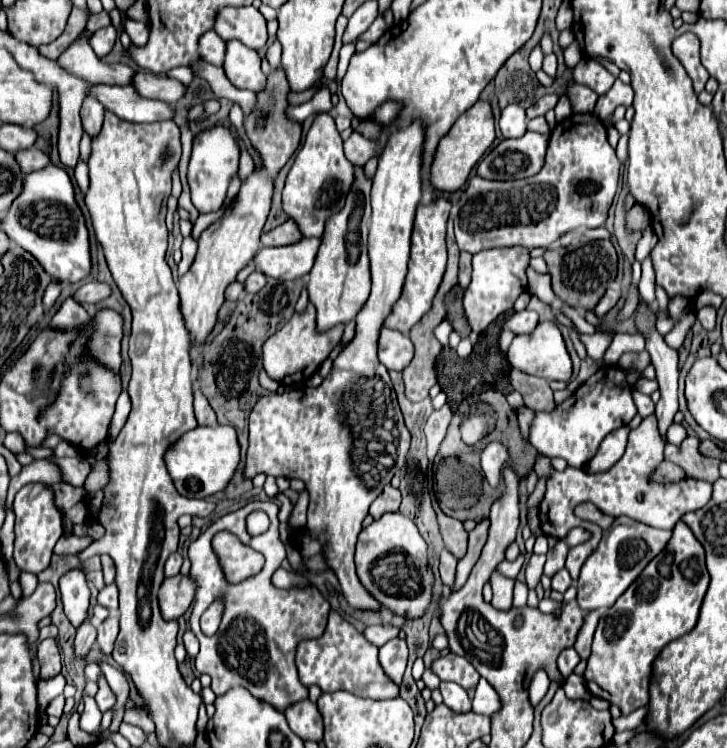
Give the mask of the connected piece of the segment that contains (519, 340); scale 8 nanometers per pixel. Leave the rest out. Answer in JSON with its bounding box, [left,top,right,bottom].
[507,322,571,382]

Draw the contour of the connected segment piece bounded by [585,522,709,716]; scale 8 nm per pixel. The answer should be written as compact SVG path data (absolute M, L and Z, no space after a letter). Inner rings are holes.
M677 522L673 528L673 540L669 540L665 552L653 558L649 568L645 568L645 572L641 572L635 584L627 588L625 596L621 596L621 600L617 600L617 604L613 604L613 608L605 612L605 618L601 616L597 632L595 632L595 640L593 640L593 652L587 660L587 670L585 670L585 682L587 682L589 692L619 706L623 716L631 714L633 710L641 706L647 706L649 702L649 676L647 674L651 672L651 662L669 642L693 630L703 596L707 592L707 584L709 584L709 572L705 566L705 550L697 542L693 532L683 522Z

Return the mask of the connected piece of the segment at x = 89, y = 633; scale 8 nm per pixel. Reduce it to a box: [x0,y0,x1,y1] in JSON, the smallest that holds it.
[75,614,97,658]

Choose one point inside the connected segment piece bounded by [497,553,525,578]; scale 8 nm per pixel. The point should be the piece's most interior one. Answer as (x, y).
(509, 569)

